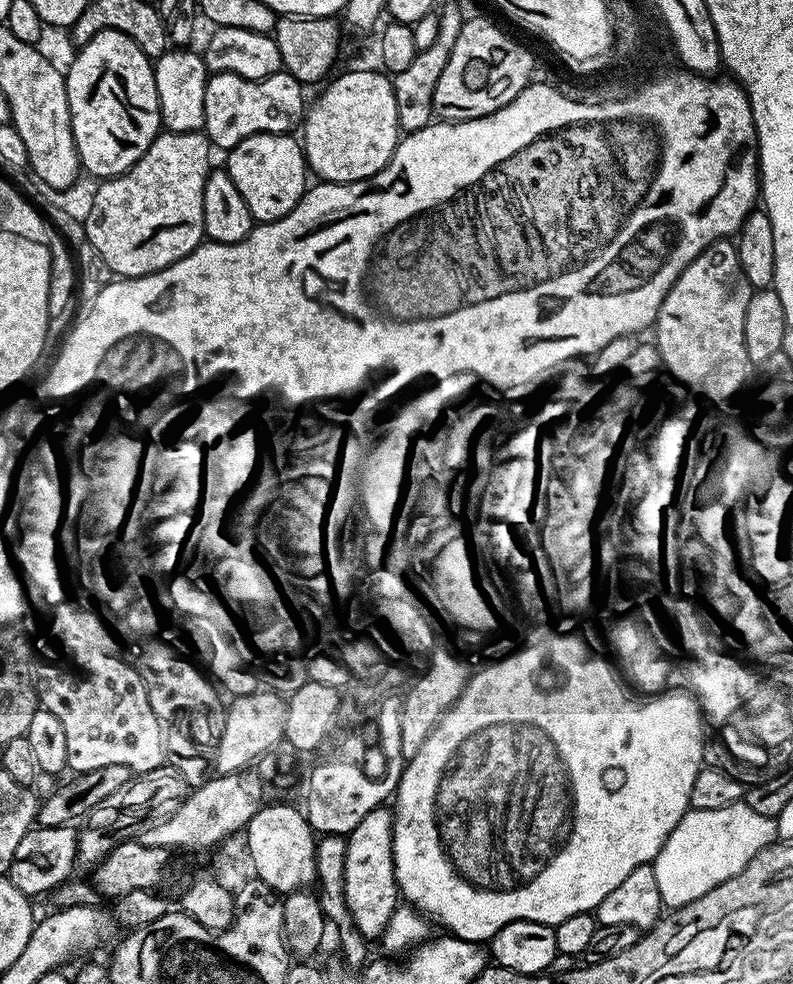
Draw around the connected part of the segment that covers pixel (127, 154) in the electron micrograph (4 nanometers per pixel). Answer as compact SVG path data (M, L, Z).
M102 30L102 34L94 34L90 42L79 45L77 52L80 53L73 58L72 65L66 68L64 85L79 167L92 176L100 176L96 178L120 176L140 161L162 131L153 61L130 37L118 30Z

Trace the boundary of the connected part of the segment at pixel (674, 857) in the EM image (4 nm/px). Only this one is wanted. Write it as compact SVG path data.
M743 802L723 804L714 810L692 808L674 826L652 864L661 905L675 910L702 898L714 886L737 876L762 849L777 840L775 819L750 810Z

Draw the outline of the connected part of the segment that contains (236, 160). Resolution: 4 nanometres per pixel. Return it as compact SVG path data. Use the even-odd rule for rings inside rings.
M278 132L254 134L234 147L227 149L228 164L226 171L238 186L238 194L246 198L253 221L267 222L280 220L290 210L294 210L306 189L309 187L310 169L304 159L304 145L295 135Z

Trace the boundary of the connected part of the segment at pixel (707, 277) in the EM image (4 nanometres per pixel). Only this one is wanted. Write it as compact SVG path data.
M731 239L716 240L710 247L704 248L694 258L694 262L686 266L686 270L682 270L682 274L670 286L654 325L654 343L660 351L660 363L673 381L680 383L681 380L686 387L697 392L697 397L705 396L716 404L739 394L744 379L746 384L750 376L746 338L742 334L742 326L746 318L746 306L750 306L753 291L740 265L736 245Z

